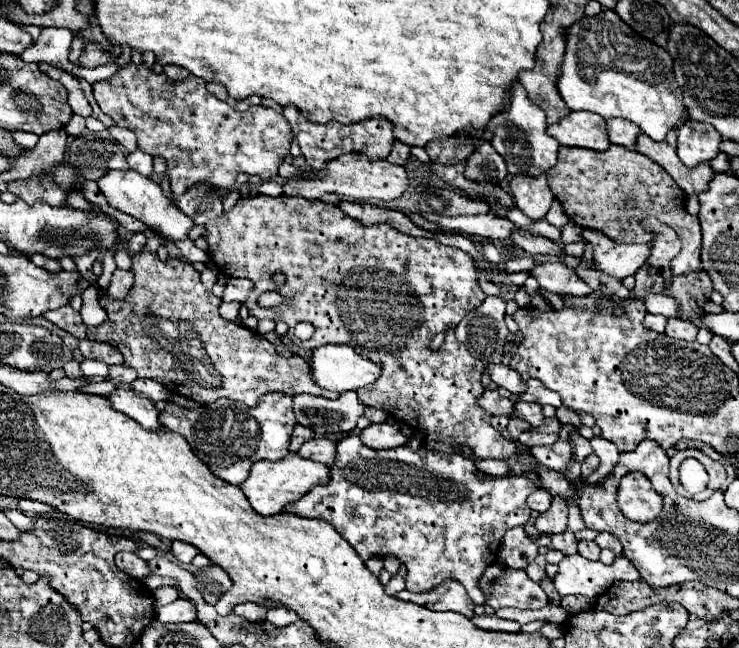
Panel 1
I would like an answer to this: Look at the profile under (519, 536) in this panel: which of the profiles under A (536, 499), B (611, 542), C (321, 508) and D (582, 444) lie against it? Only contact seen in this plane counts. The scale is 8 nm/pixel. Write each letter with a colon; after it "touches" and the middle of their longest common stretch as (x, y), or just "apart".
A: apart
B: apart
C: touches (502, 538)
D: apart

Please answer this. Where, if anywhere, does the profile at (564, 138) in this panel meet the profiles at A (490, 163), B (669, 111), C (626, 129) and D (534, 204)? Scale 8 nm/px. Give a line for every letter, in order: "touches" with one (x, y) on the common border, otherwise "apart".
A: apart
B: touches (590, 112)
C: touches (607, 132)
D: apart

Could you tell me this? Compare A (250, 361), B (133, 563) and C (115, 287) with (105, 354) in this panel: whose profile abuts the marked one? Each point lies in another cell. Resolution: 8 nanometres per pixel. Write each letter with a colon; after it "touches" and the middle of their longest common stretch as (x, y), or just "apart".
A: touches (109, 344)
B: apart
C: apart

